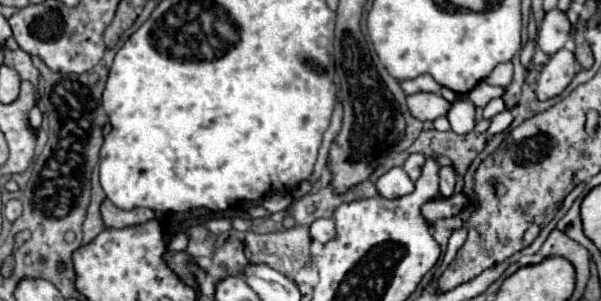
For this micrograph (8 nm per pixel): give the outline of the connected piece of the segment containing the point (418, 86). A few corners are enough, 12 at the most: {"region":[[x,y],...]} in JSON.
{"region":[[421,75],[399,83],[405,95],[439,93],[439,85]]}

